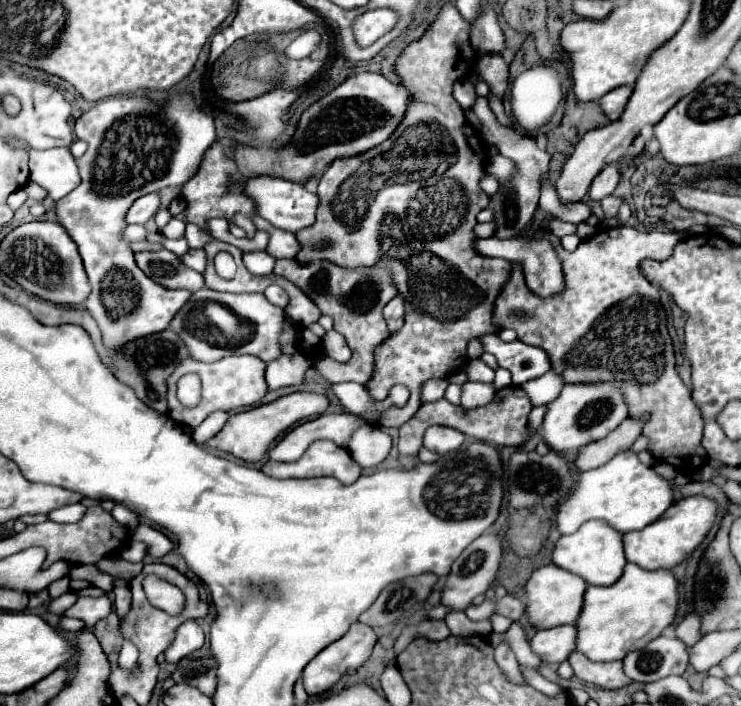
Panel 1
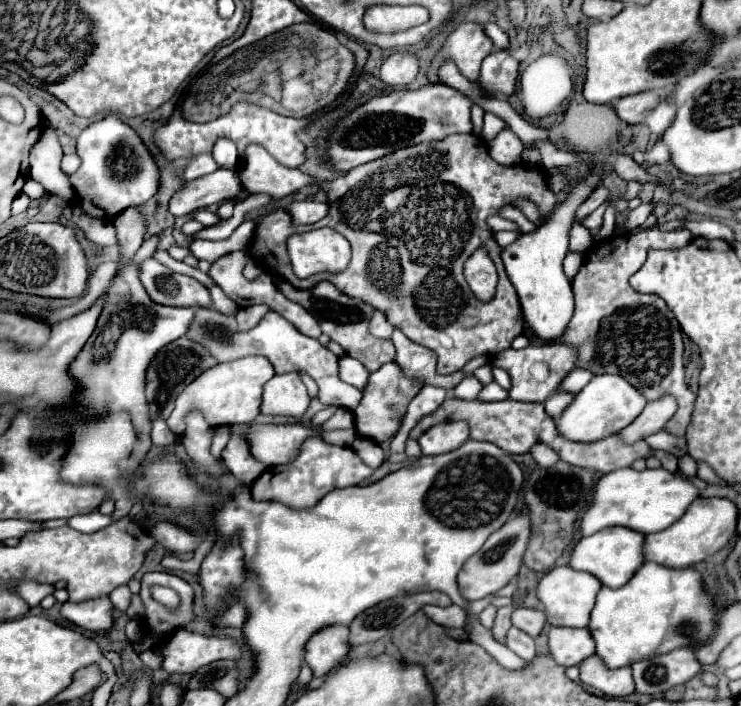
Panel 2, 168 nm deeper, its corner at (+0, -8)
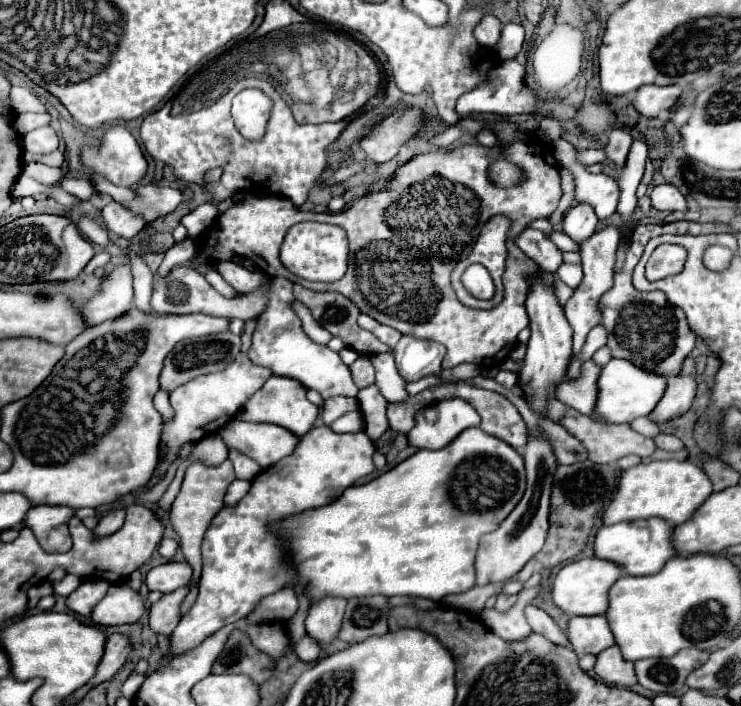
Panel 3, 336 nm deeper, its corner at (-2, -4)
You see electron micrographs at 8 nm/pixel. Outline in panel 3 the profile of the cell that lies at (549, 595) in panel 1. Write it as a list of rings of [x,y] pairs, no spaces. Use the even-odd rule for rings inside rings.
[[[583,558],[583,560],[577,560],[577,562],[565,564],[553,580],[553,590],[551,590],[553,604],[557,608],[561,608],[565,614],[571,614],[571,616],[599,616],[599,614],[605,614],[607,592],[621,574],[623,574],[623,570],[613,566],[613,562],[599,560],[599,558]],[[585,612],[595,612],[595,614],[585,614]]]

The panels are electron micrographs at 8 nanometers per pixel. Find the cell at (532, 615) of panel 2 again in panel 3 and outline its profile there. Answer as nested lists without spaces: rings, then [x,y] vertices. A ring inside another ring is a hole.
[[[527,606],[525,608],[525,618],[529,622],[529,626],[533,628],[533,632],[545,636],[547,640],[555,642],[555,644],[569,644],[565,634],[559,630],[559,626],[553,622],[553,618],[549,614],[545,614],[541,608],[535,608],[535,606]]]

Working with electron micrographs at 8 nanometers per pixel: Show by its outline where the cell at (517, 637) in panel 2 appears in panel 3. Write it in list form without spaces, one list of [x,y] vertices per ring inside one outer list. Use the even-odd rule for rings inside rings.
[[[537,588],[531,590],[523,590],[523,594],[519,594],[519,602],[509,610],[499,614],[497,610],[483,610],[481,618],[487,624],[487,628],[491,632],[495,632],[499,638],[503,638],[505,642],[521,642],[525,638],[529,638],[529,634],[533,632],[531,626],[525,620],[523,608],[537,596]]]

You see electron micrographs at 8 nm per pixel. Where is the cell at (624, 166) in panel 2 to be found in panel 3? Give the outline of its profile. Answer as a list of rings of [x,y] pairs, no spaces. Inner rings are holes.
[[[611,130],[609,132],[609,142],[605,146],[605,154],[607,160],[615,162],[615,166],[621,170],[627,162],[629,156],[629,148],[631,148],[631,136],[625,130]]]

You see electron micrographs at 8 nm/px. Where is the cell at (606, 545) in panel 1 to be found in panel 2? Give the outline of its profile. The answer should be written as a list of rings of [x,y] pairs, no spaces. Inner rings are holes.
[[[621,526],[605,528],[605,530],[599,530],[597,534],[593,534],[593,536],[579,540],[579,544],[575,546],[575,550],[571,554],[569,566],[573,566],[575,570],[585,570],[585,572],[597,576],[603,586],[621,588],[625,582],[629,582],[629,578],[645,562],[643,542],[645,542],[645,534],[637,534],[635,530],[625,530]]]

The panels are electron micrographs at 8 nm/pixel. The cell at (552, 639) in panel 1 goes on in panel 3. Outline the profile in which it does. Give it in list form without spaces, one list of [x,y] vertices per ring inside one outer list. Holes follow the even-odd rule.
[[[575,616],[569,620],[565,634],[577,656],[585,654],[597,656],[601,650],[615,644],[605,616],[595,616],[595,618]]]

